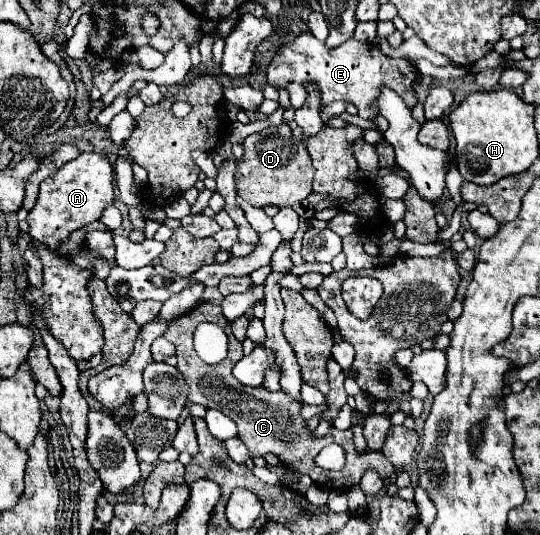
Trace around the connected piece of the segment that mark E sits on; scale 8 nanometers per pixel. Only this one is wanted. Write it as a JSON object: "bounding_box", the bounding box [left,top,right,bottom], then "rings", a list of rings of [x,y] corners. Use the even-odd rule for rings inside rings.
{"bounding_box":[268,30,416,118],"rings":[[[310,30],[298,34],[294,42],[284,44],[272,58],[268,66],[268,84],[274,88],[286,88],[290,82],[296,84],[316,84],[320,90],[322,104],[330,104],[334,100],[348,100],[358,108],[362,118],[374,118],[376,110],[370,106],[372,100],[380,94],[380,86],[388,86],[396,90],[406,104],[412,108],[416,104],[414,84],[416,70],[408,60],[392,60],[384,56],[374,44],[360,42],[356,38],[346,40],[338,48],[326,48]]]}

